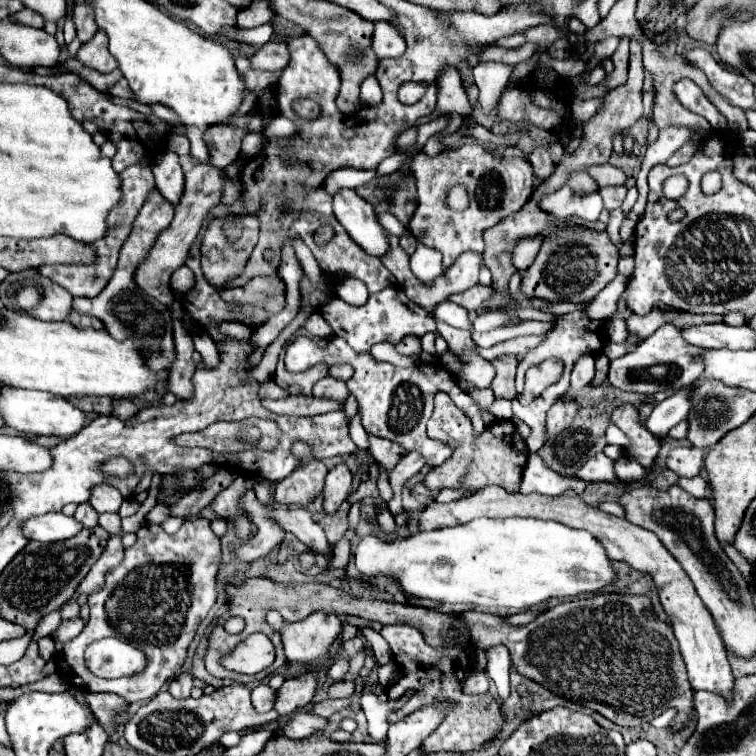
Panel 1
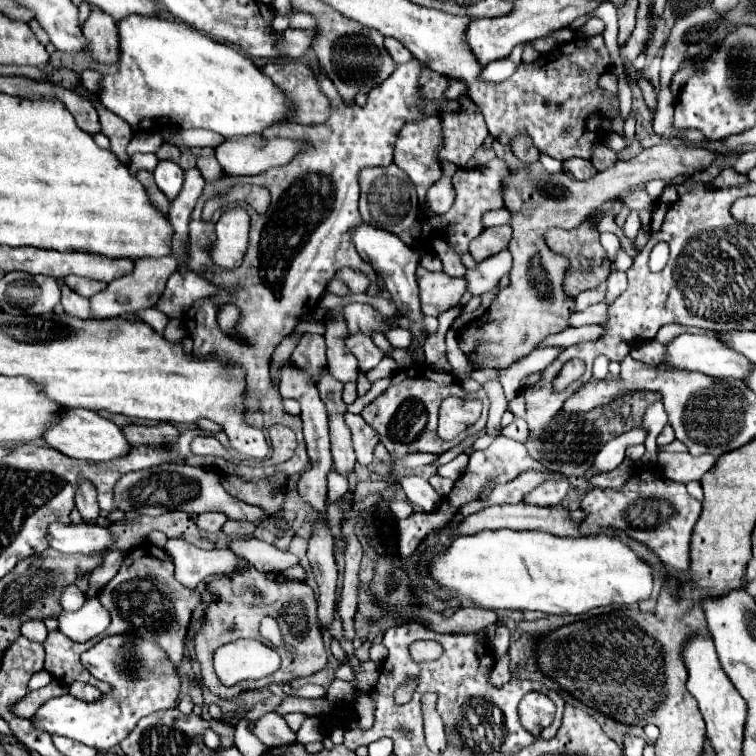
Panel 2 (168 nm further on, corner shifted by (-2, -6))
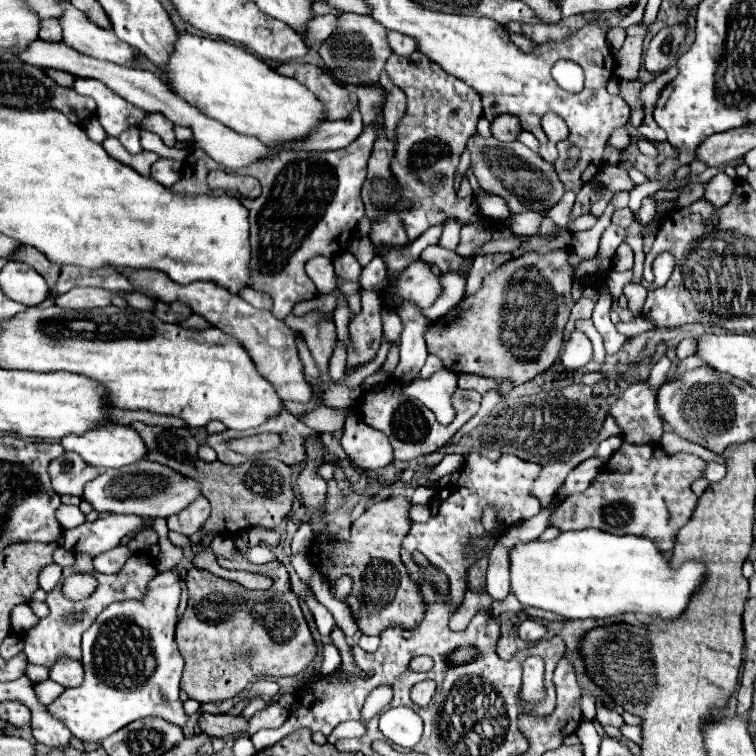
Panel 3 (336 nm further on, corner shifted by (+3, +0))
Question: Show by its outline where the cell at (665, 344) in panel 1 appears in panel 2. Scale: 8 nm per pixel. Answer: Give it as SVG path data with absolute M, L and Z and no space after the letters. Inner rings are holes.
M682 334L672 344L668 344L666 364L700 370L712 378L746 378L746 370L750 370L752 362L742 358L736 350L730 350L716 336L702 334Z

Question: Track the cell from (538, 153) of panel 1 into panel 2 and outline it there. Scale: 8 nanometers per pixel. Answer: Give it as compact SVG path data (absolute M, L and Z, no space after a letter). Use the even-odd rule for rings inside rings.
M516 136L516 138L512 138L510 146L512 146L512 152L514 152L514 156L516 156L518 160L522 160L522 162L526 162L526 164L538 162L538 154L540 154L540 152L534 148L534 142L530 142L530 138L526 138L526 136Z

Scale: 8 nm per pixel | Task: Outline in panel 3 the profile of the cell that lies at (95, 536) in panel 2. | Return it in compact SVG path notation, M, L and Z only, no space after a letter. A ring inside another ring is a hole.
M103 516L95 522L83 522L77 528L69 528L63 532L63 548L69 552L83 552L89 556L99 556L101 552L113 550L119 546L119 540L141 528L141 518L137 516Z

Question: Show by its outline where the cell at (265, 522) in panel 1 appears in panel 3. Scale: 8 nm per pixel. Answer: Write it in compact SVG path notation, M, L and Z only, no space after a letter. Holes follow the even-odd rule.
M171 568L161 572L149 584L149 596L141 602L115 602L93 622L93 626L83 634L83 656L93 656L93 666L85 670L85 682L81 688L67 688L55 702L47 706L47 712L65 724L75 738L81 742L99 742L133 720L145 716L161 716L177 726L185 726L189 716L183 712L183 702L179 698L179 680L183 672L183 658L175 644L175 612L181 600L181 572Z

